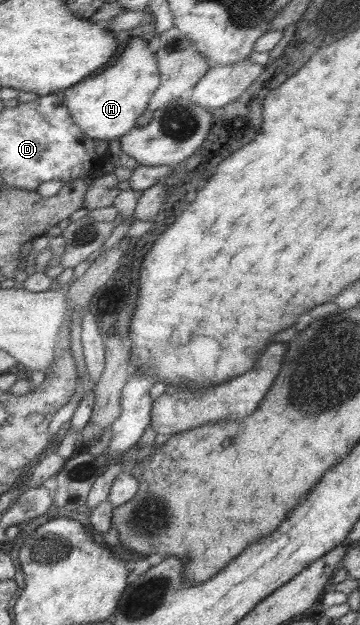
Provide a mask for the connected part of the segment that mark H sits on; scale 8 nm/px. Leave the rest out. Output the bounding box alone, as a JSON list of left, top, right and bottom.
[63,37,159,141]

